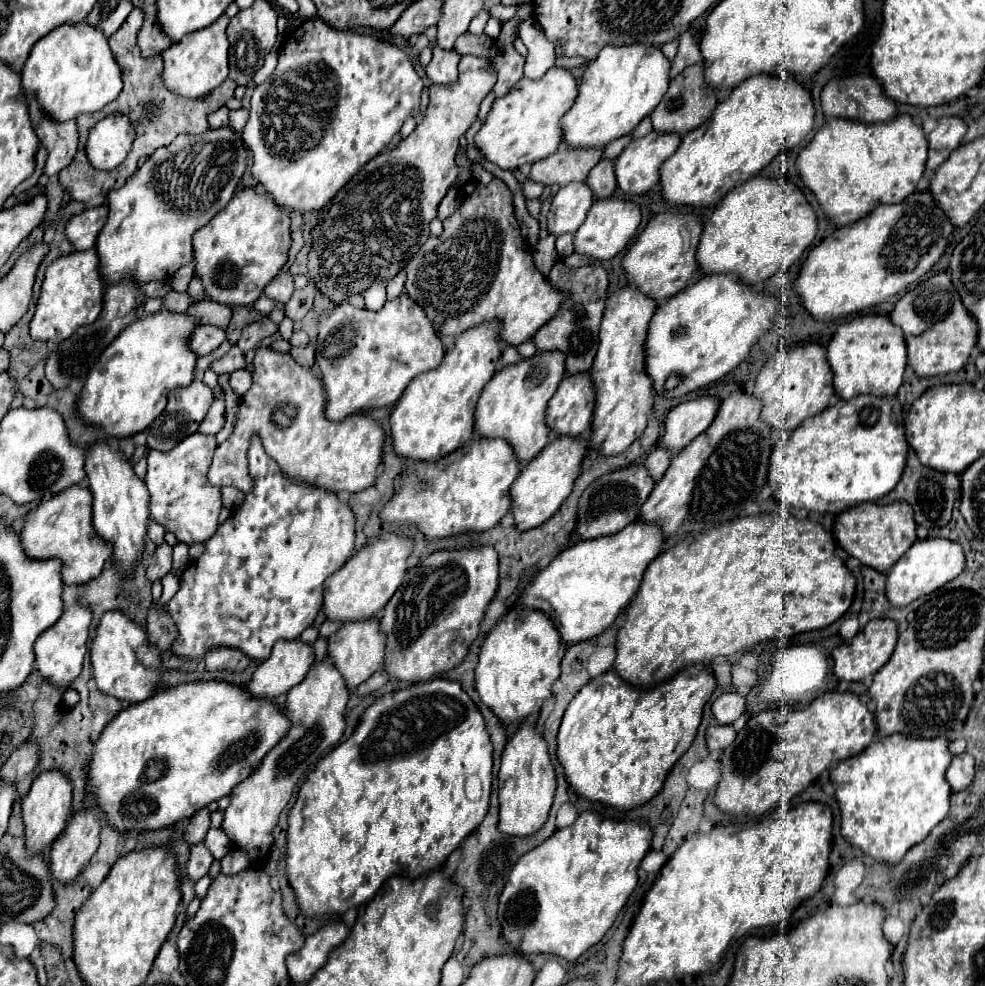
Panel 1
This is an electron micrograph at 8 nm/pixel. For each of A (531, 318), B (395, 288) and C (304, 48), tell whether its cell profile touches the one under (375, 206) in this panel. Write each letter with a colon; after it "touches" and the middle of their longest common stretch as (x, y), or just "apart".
A: touches (416, 252)
B: touches (395, 275)
C: touches (350, 179)

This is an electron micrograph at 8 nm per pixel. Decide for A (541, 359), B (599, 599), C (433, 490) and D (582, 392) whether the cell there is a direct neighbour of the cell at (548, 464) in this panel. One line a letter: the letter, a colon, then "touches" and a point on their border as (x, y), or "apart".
A: touches (539, 451)
B: apart
C: touches (512, 486)
D: touches (567, 435)

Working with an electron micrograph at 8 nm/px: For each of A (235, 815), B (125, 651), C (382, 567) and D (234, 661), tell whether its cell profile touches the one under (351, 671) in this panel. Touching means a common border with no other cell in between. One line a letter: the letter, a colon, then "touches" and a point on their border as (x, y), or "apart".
A: touches (339, 672)
B: apart
C: touches (360, 619)
D: apart

